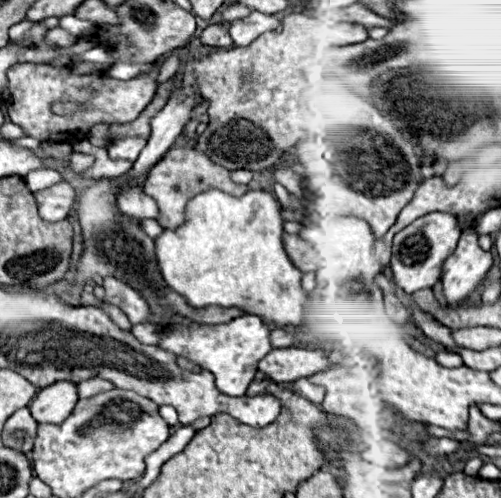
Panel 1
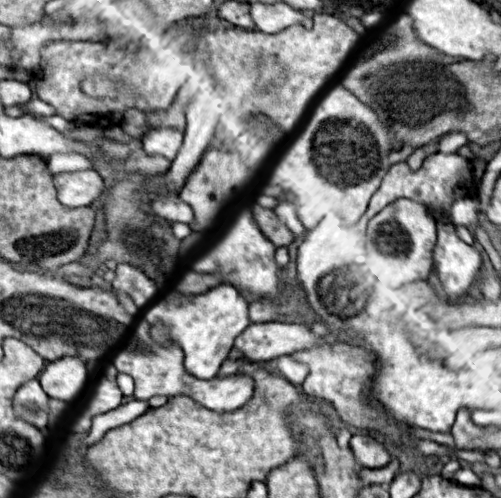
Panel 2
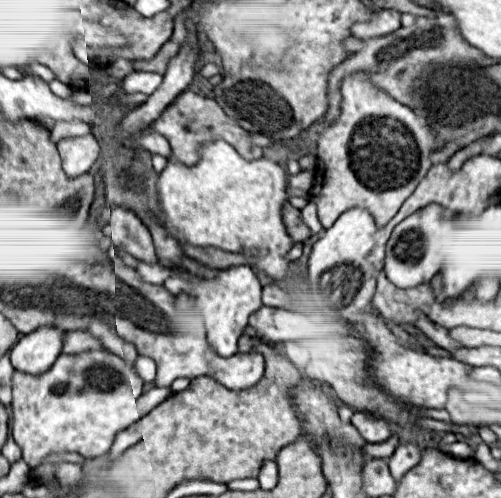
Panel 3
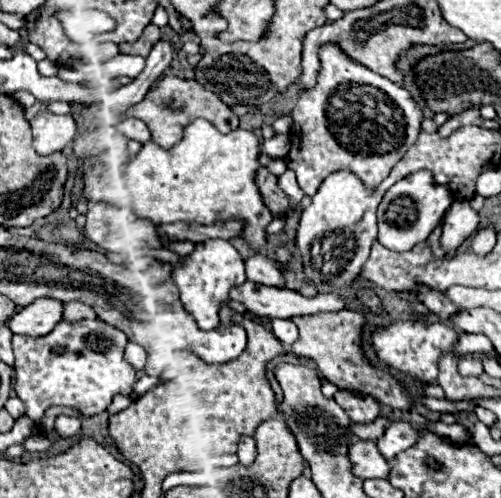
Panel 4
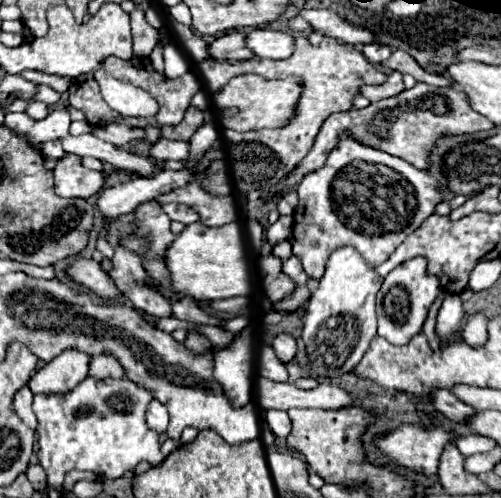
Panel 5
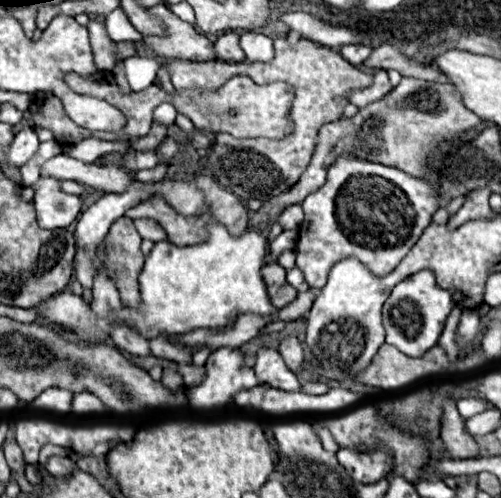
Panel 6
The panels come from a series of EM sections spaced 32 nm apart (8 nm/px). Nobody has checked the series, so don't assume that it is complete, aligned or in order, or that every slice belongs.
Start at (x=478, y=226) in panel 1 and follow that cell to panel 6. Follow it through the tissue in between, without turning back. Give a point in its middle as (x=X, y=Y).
(x=499, y=286)

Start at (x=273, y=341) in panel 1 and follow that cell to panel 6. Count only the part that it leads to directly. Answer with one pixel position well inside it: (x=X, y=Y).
(x=272, y=370)

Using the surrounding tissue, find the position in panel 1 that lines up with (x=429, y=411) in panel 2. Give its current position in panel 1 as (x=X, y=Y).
(x=441, y=409)

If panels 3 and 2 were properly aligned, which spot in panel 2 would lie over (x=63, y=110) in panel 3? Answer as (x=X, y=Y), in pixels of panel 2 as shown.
(x=63, y=145)

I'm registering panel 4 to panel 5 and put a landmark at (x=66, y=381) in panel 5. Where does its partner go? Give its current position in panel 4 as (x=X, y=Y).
(x=43, y=322)

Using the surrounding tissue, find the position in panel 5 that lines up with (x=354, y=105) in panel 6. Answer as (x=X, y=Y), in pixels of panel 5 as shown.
(x=368, y=100)

